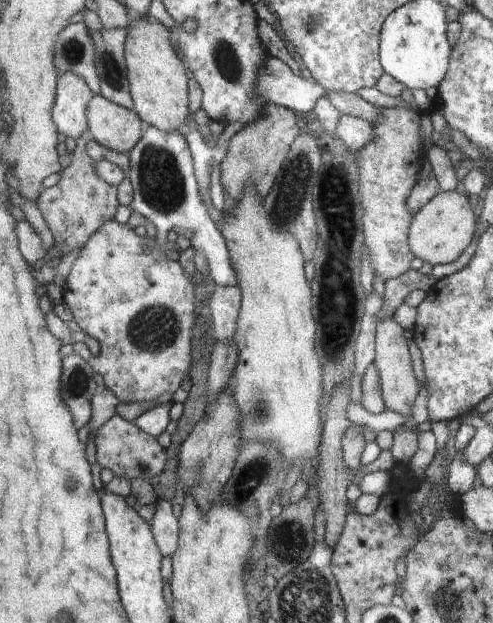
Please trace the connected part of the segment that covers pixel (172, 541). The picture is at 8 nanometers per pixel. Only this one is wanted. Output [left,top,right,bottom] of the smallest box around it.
[150,496,179,558]

